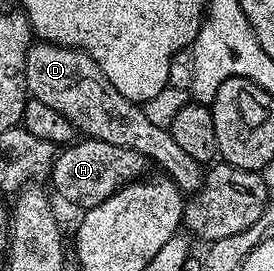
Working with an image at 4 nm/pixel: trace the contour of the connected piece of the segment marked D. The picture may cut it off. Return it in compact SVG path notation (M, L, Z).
M41 40L27 46L26 92L30 98L40 100L40 104L48 104L48 108L60 112L60 116L72 123L79 135L95 138L104 144L116 144L120 148L132 148L151 163L156 162L163 169L161 171L176 183L183 195L197 195L205 182L203 163L192 159L173 140L167 127L149 120L139 103L120 96L120 92L112 88L108 76L104 76L96 60L92 60L92 56L82 50Z

